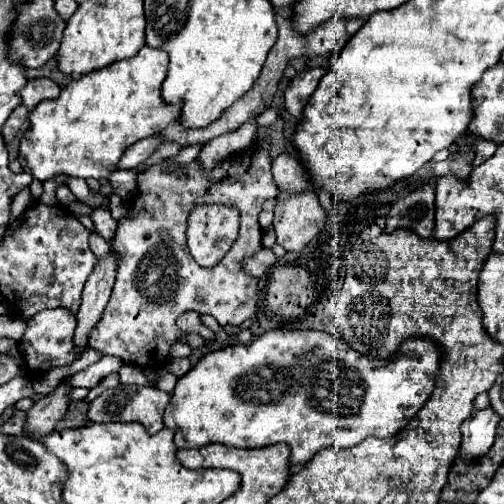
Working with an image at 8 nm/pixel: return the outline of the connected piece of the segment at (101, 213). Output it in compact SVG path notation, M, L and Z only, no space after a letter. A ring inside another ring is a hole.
M96 208L96 210L92 210L90 218L92 218L92 222L94 222L94 232L96 232L96 234L100 234L104 240L112 240L112 238L114 238L116 228L118 228L118 222L110 216L108 210Z

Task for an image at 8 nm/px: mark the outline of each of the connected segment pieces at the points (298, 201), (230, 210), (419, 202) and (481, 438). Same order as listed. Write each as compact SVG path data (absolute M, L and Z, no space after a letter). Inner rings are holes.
M316 192L278 194L274 208L276 242L286 252L300 252L326 224L326 214Z
M198 204L192 208L192 212L188 216L188 230L186 230L188 250L200 266L210 268L216 262L220 262L224 258L224 254L230 250L230 246L238 238L238 230L240 230L240 212L236 206Z
M424 184L390 208L386 234L398 228L410 230L420 238L430 238L434 230L434 188L430 184Z
M492 408L472 412L472 418L468 418L462 426L462 442L460 442L460 452L466 462L472 464L472 460L482 458L494 444L496 428L498 428L500 418L492 414Z

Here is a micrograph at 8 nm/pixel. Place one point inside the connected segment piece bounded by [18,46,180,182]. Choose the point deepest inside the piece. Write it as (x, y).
(84, 132)

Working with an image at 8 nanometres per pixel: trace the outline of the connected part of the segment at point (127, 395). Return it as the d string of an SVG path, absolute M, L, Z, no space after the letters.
M120 384L112 390L104 390L94 402L88 406L88 420L90 422L140 422L148 434L156 434L162 424L162 412L170 402L170 394L154 388L154 386L126 386Z

